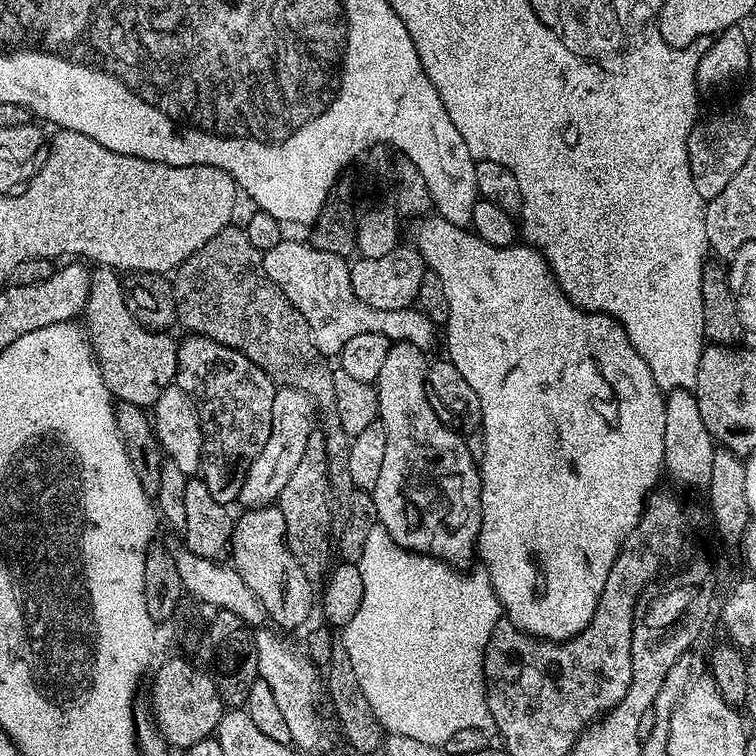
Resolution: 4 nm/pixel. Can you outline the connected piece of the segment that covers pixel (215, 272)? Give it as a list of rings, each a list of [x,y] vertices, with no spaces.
[[[238,226],[224,228],[206,246],[194,250],[186,262],[182,262],[171,277],[176,318],[188,327],[189,333],[209,336],[214,342],[238,350],[250,358],[270,379],[281,388],[302,390],[311,398],[322,425],[326,454],[328,455],[328,487],[335,503],[341,504],[338,516],[344,519],[344,533],[340,544],[348,548],[352,540],[362,536],[360,516],[375,513],[371,495],[354,486],[348,465],[350,438],[342,430],[338,418],[338,402],[334,402],[334,368],[329,357],[323,356],[314,346],[314,338],[306,318],[282,290],[266,274],[262,253],[250,244],[245,229]]]

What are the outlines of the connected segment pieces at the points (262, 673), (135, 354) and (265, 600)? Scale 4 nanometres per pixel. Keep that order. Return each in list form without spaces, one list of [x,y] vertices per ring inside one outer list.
[[[260,626],[256,632],[256,674],[270,686],[280,712],[286,718],[286,727],[290,729],[290,738],[301,753],[312,752],[315,748],[324,748],[328,744],[328,724],[320,713],[320,694],[322,698],[322,676],[317,665],[308,659],[303,651],[295,652],[271,627]]]
[[[96,266],[91,269],[92,281],[90,282],[90,294],[88,295],[88,307],[86,317],[86,339],[92,345],[92,352],[96,356],[96,365],[100,368],[102,378],[106,382],[108,391],[121,404],[133,404],[145,410],[151,409],[158,402],[158,394],[166,390],[176,379],[176,346],[177,341],[168,337],[167,331],[154,332],[152,329],[142,326],[126,310],[126,298],[124,286],[117,269]]]
[[[271,503],[264,508],[249,508],[241,513],[240,517],[238,515],[235,517],[232,525],[231,567],[235,568],[242,582],[250,586],[250,590],[254,592],[254,598],[262,602],[265,617],[269,621],[273,620],[271,623],[277,629],[302,627],[312,612],[314,585],[306,578],[306,574],[302,574],[302,566],[294,562],[294,554],[290,554],[290,546],[286,542],[286,518],[282,518],[282,510],[275,503]]]

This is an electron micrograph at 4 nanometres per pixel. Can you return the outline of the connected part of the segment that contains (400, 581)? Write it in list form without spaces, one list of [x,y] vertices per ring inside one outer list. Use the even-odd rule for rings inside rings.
[[[373,526],[369,532],[367,529],[363,533],[360,546],[358,567],[362,574],[364,601],[362,606],[358,606],[358,614],[354,614],[354,618],[350,618],[350,622],[343,625],[342,639],[350,654],[350,662],[354,662],[354,674],[358,674],[358,686],[362,686],[362,694],[366,694],[366,698],[370,701],[370,706],[374,709],[374,718],[378,718],[381,729],[393,736],[414,738],[417,742],[437,746],[444,745],[453,734],[458,734],[458,730],[482,730],[491,733],[495,729],[496,723],[490,714],[490,706],[484,693],[484,655],[486,646],[490,642],[490,634],[494,634],[494,626],[502,619],[502,609],[488,573],[483,570],[477,570],[477,572],[457,570],[453,565],[444,564],[432,556],[411,552],[408,548],[398,546],[398,542],[394,542],[394,538],[390,538],[388,531],[379,526]],[[372,568],[376,568],[376,572],[380,576],[372,576]]]

